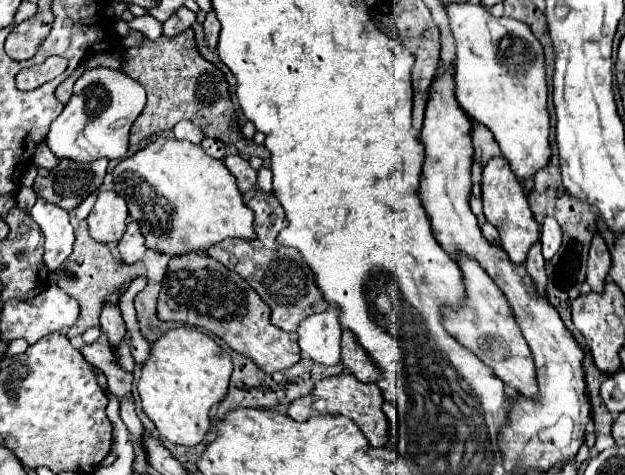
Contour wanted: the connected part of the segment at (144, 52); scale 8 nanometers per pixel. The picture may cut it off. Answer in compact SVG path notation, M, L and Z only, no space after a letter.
M187 28L177 36L159 36L157 40L143 36L139 46L125 48L121 64L123 70L141 80L147 90L147 106L131 126L129 144L139 144L145 138L171 132L177 122L191 120L203 130L205 138L217 138L227 146L231 144L241 156L255 154L259 158L269 158L269 150L265 146L255 146L253 140L247 140L237 130L225 74L199 54L193 28Z

